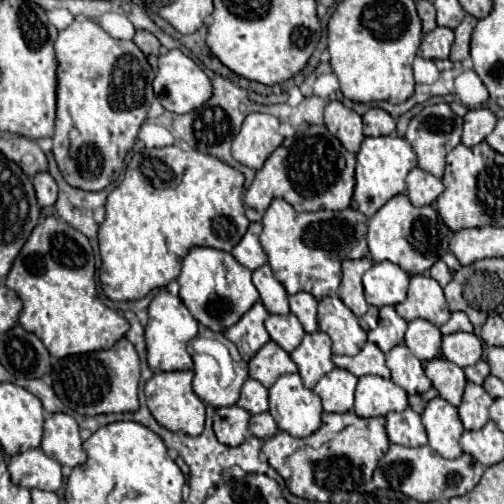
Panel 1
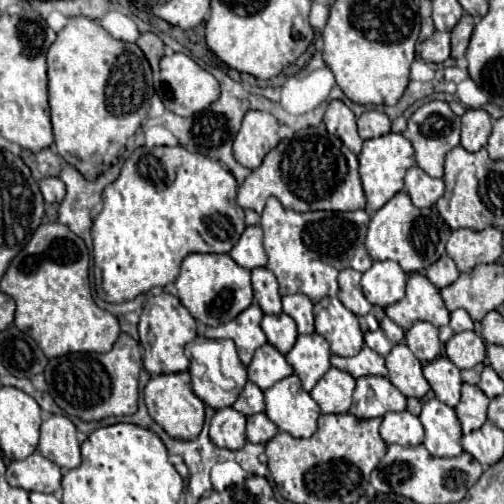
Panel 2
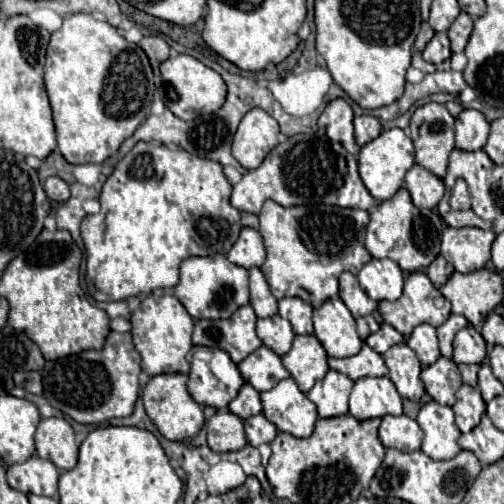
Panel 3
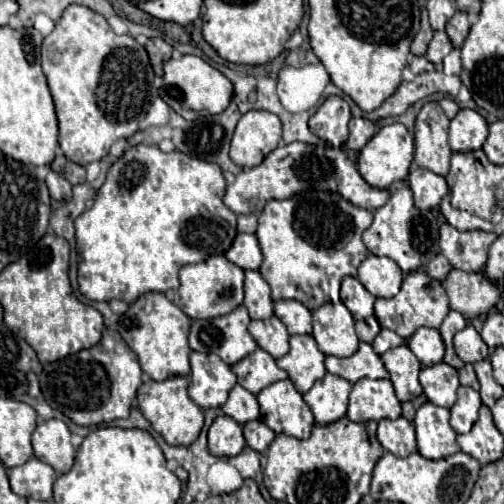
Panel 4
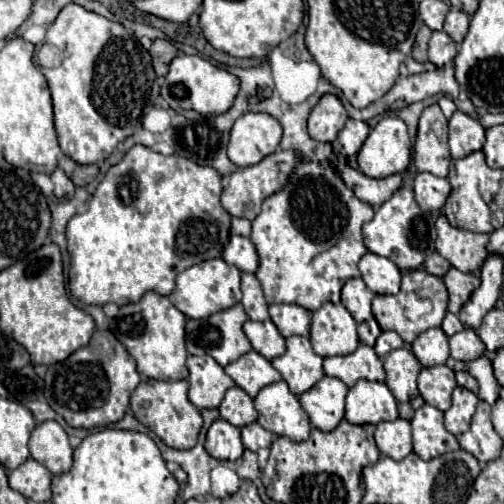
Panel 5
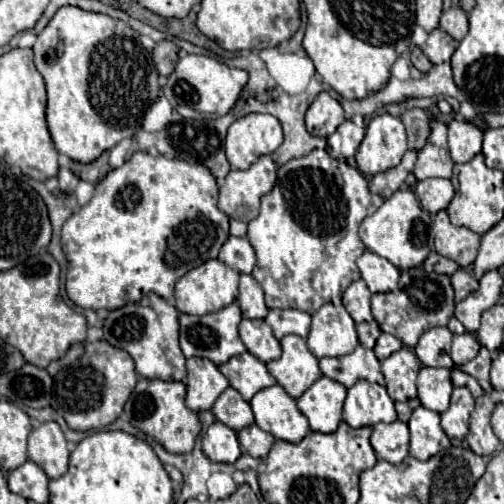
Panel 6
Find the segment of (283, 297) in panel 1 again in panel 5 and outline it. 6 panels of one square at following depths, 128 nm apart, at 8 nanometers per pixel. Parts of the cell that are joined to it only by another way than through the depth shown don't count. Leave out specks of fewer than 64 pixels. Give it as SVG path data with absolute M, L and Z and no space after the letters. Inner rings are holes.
M242 274L242 306L250 320L268 320L268 302L256 274Z

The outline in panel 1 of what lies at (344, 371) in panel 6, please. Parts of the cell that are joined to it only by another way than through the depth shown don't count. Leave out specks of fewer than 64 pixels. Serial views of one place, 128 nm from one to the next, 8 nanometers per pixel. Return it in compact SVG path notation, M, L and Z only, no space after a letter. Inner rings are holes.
M366 342L364 348L356 356L334 356L332 362L338 368L350 370L354 376L366 376L366 374L376 374L382 378L390 378L390 370L384 364L384 352L376 348L376 344Z

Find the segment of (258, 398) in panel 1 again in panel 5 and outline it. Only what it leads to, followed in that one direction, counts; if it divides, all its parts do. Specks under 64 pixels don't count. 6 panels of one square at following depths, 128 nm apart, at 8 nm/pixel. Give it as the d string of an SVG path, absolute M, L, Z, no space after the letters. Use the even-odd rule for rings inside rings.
M232 386L230 390L226 390L226 396L224 396L218 410L224 420L228 420L230 424L234 424L238 428L252 424L258 418L252 398L238 386Z

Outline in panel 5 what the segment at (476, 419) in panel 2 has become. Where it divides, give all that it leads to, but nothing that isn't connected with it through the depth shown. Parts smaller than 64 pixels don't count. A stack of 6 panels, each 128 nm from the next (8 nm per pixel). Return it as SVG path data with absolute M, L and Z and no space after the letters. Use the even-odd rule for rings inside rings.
M456 388L454 390L454 400L450 410L444 412L446 418L446 430L452 432L454 436L462 434L468 430L468 424L476 412L476 404L478 404L478 396L466 388Z

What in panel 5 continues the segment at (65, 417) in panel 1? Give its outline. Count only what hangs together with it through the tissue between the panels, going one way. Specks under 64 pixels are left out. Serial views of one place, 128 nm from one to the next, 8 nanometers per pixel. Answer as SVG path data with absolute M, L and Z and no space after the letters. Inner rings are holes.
M56 420L42 422L30 436L30 454L52 474L68 472L72 466L72 446L68 434Z

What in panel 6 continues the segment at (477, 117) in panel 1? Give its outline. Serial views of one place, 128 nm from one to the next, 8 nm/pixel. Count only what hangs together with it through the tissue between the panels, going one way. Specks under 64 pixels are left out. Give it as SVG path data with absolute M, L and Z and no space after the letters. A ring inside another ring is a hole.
M452 118L448 124L448 148L454 162L472 160L482 150L482 130L472 122Z

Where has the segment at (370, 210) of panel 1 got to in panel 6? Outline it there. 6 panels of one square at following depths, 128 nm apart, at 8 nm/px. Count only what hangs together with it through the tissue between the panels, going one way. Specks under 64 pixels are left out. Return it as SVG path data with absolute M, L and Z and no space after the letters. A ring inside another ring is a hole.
M378 114L370 120L366 136L356 152L358 170L364 176L386 172L400 164L406 146L406 130L400 118L390 114Z

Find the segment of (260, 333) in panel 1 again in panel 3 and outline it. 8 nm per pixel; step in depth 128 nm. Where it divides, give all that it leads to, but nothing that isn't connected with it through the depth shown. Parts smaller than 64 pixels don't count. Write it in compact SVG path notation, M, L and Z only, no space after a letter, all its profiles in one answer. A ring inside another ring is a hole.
M250 304L238 308L226 320L198 320L194 326L192 342L208 348L224 348L232 360L240 364L248 354L262 346L256 334L256 314Z

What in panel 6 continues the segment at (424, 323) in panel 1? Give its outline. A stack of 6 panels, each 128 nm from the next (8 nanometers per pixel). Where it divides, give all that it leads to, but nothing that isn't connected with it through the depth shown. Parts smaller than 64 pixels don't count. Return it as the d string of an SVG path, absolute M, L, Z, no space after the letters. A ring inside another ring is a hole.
M430 328L420 336L414 348L416 356L424 366L452 368L454 362L450 358L450 340L452 340L452 332L448 328Z

